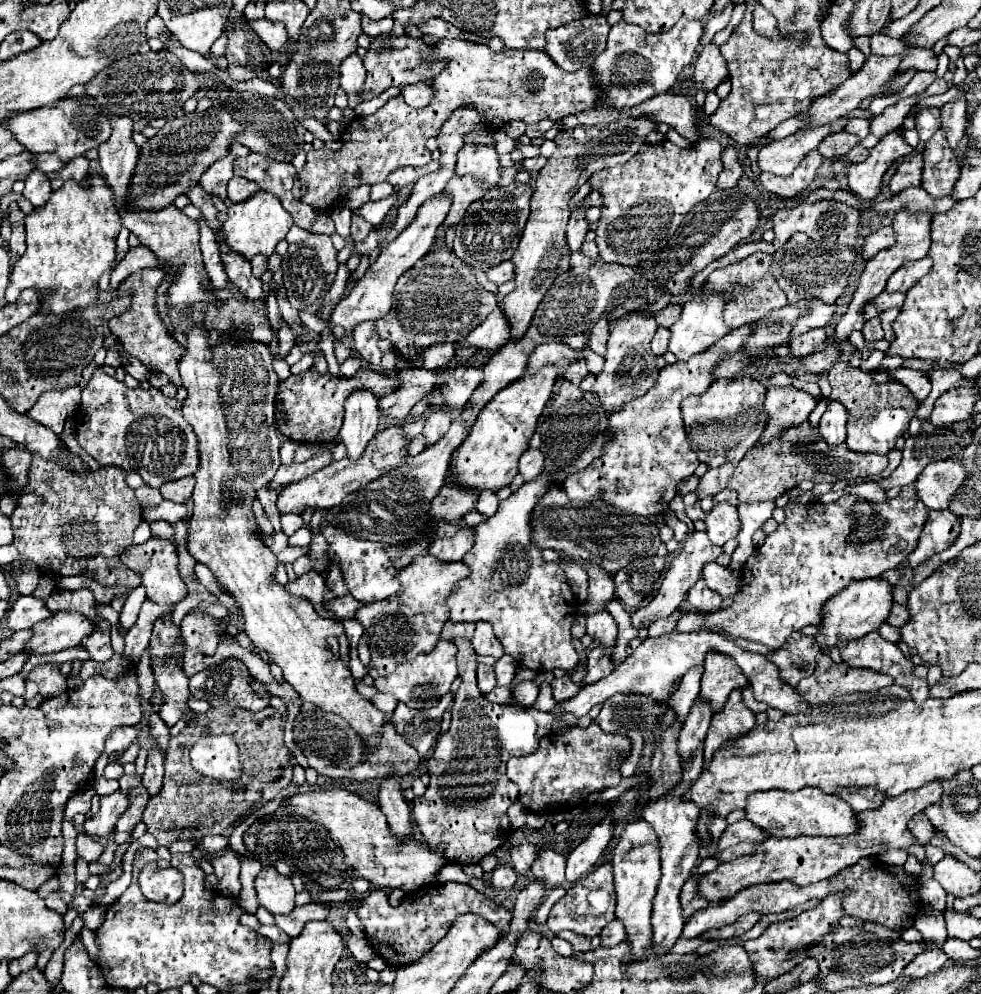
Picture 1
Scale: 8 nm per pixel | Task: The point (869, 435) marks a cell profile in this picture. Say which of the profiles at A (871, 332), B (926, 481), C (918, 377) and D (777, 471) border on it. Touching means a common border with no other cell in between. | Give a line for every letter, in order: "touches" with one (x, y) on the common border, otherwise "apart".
A: apart
B: apart
C: touches (905, 386)
D: touches (863, 452)

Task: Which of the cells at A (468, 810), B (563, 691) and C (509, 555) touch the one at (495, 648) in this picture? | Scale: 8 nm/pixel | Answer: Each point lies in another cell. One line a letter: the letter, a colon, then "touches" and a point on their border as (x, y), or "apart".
A: touches (472, 647)
B: apart
C: touches (493, 633)

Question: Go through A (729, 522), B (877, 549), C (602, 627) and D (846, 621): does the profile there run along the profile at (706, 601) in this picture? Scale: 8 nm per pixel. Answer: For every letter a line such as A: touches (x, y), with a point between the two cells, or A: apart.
A: apart
B: touches (704, 611)
C: apart
D: apart

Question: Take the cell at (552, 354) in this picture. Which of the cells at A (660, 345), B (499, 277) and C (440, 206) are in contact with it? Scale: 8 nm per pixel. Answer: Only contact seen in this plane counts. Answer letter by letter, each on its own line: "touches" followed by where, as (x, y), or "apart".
A: apart
B: apart
C: apart

